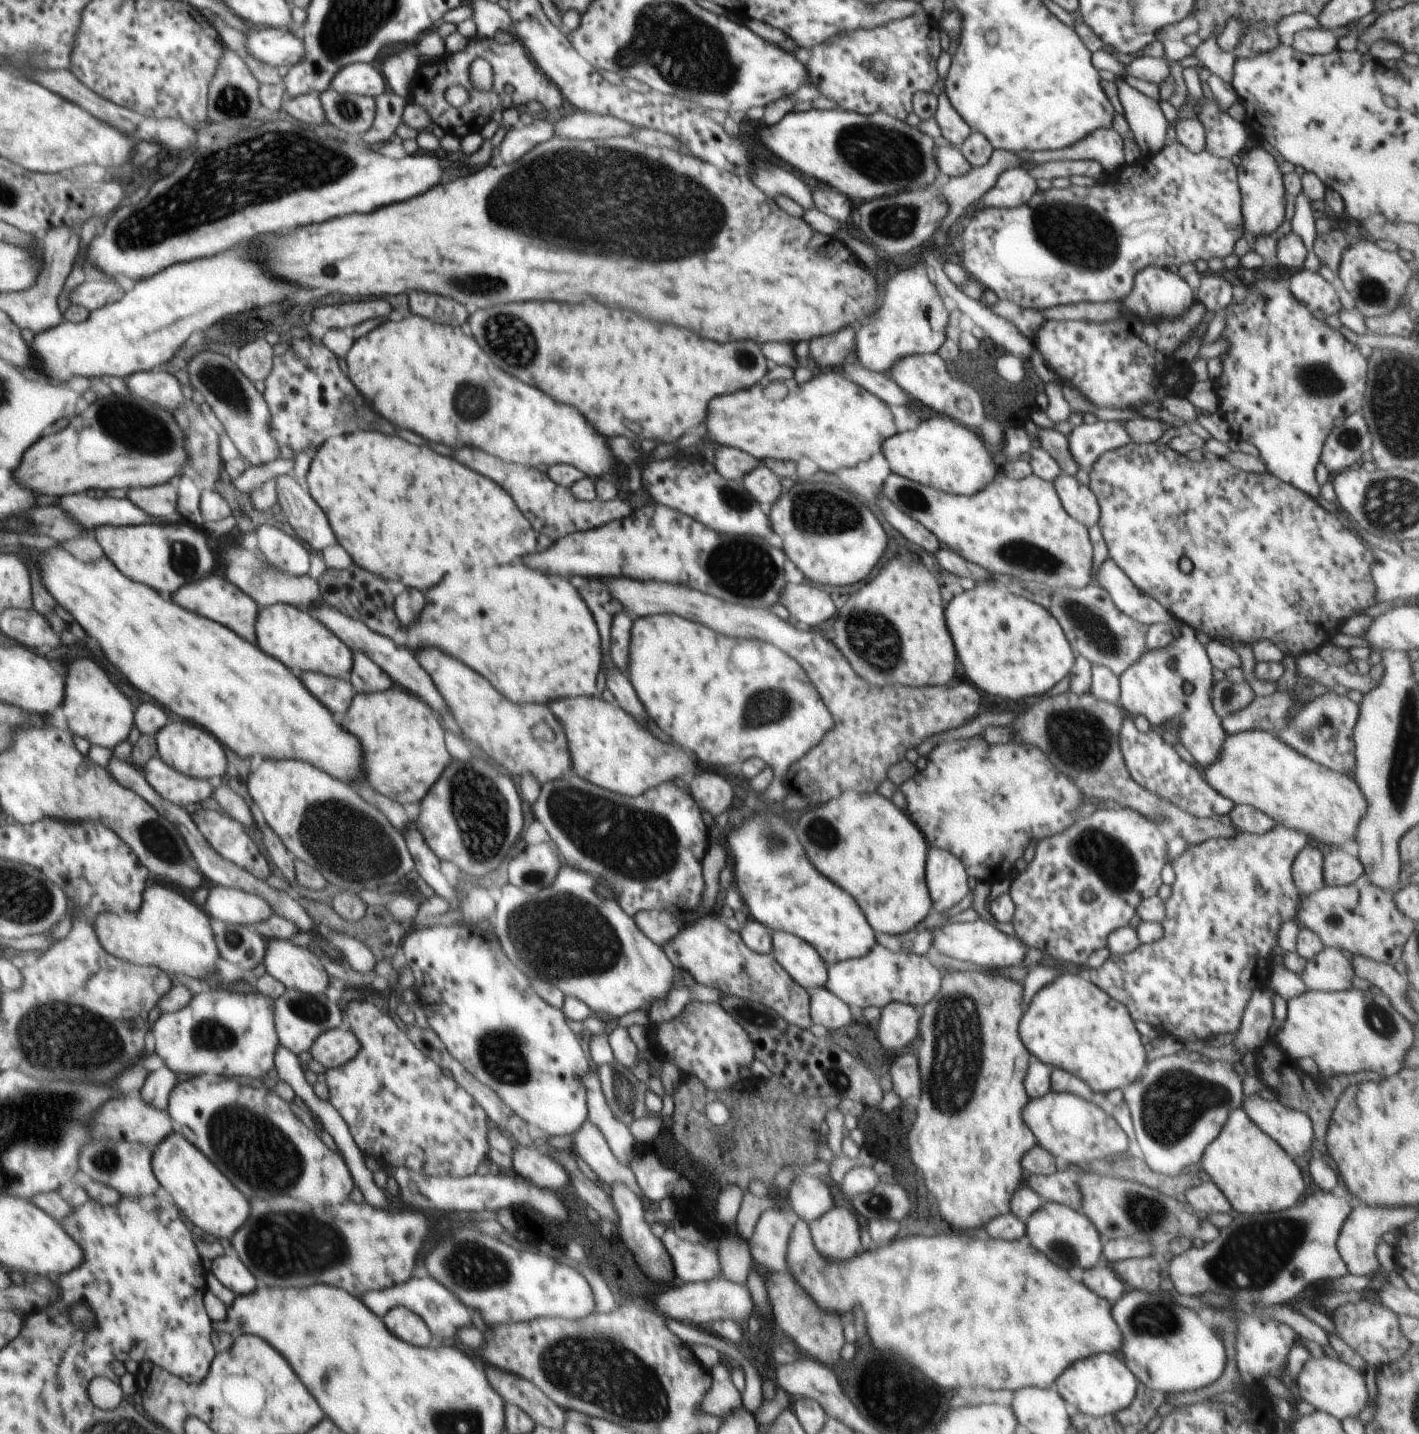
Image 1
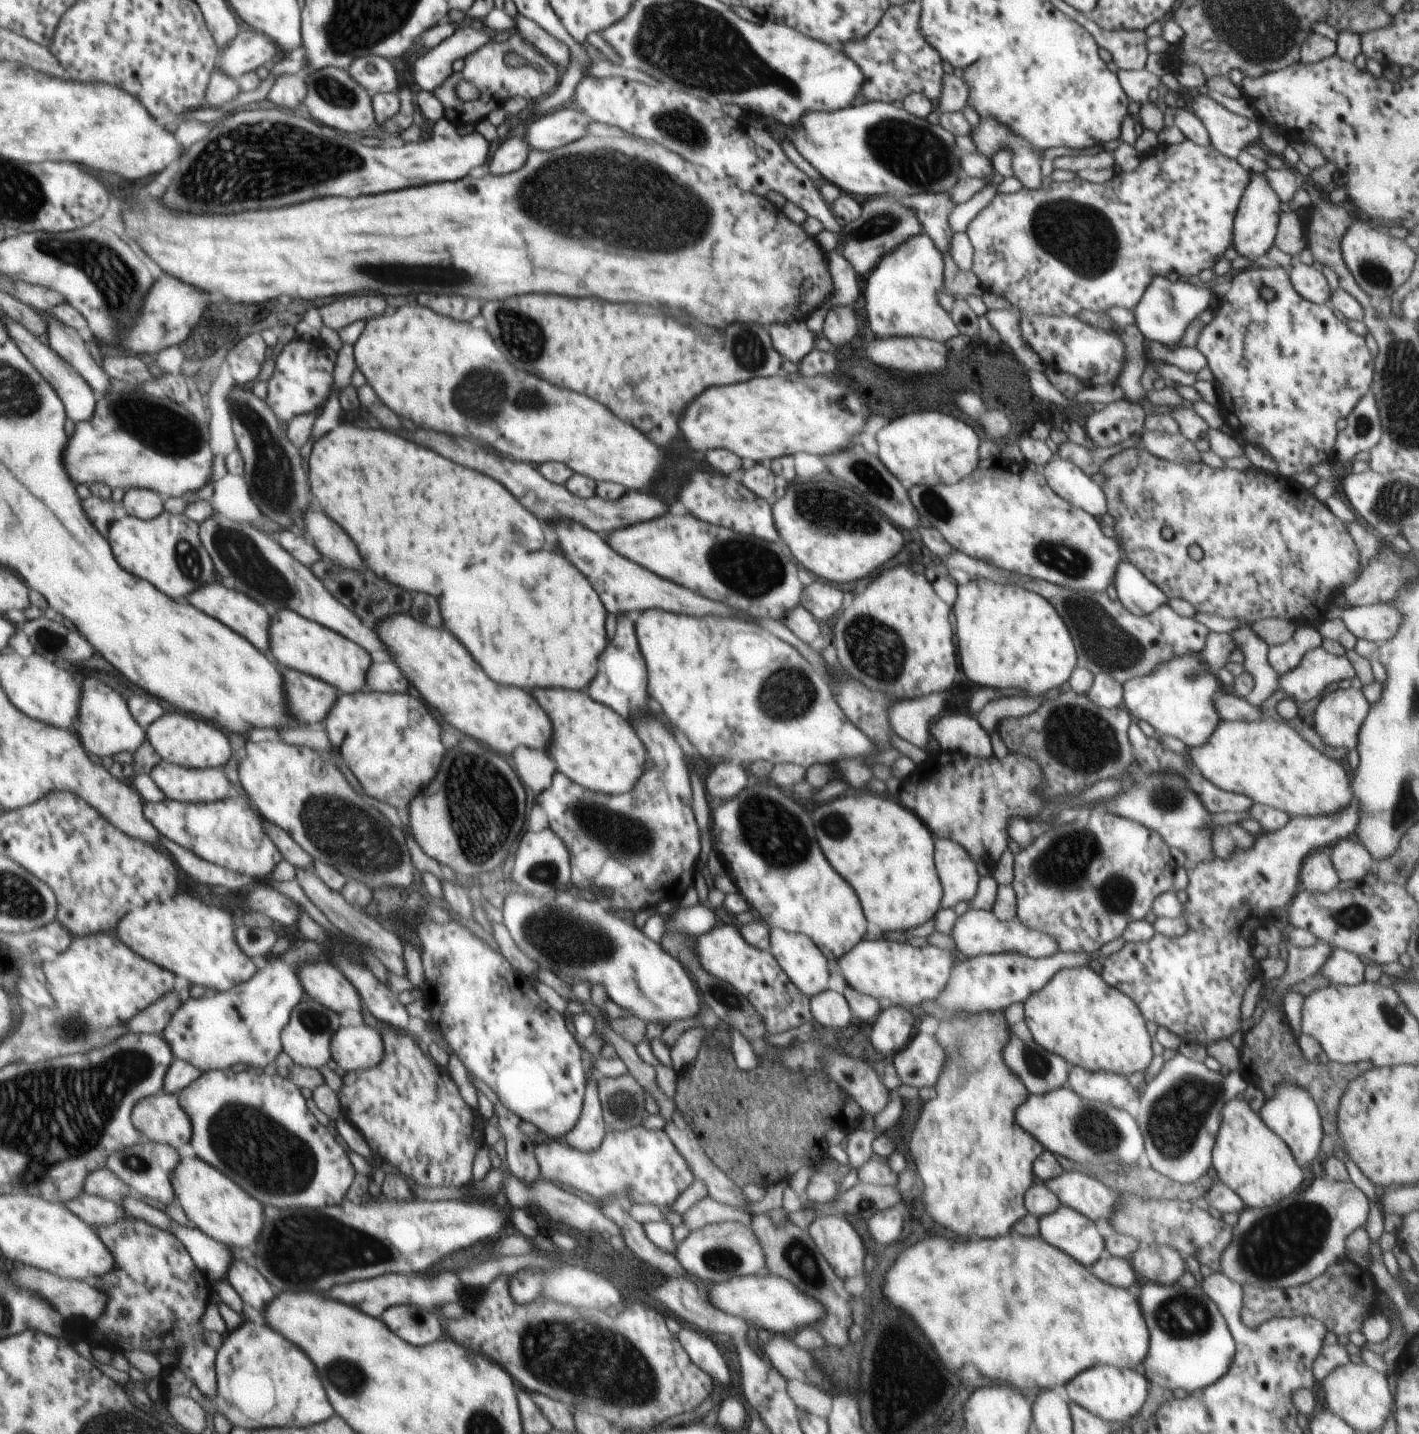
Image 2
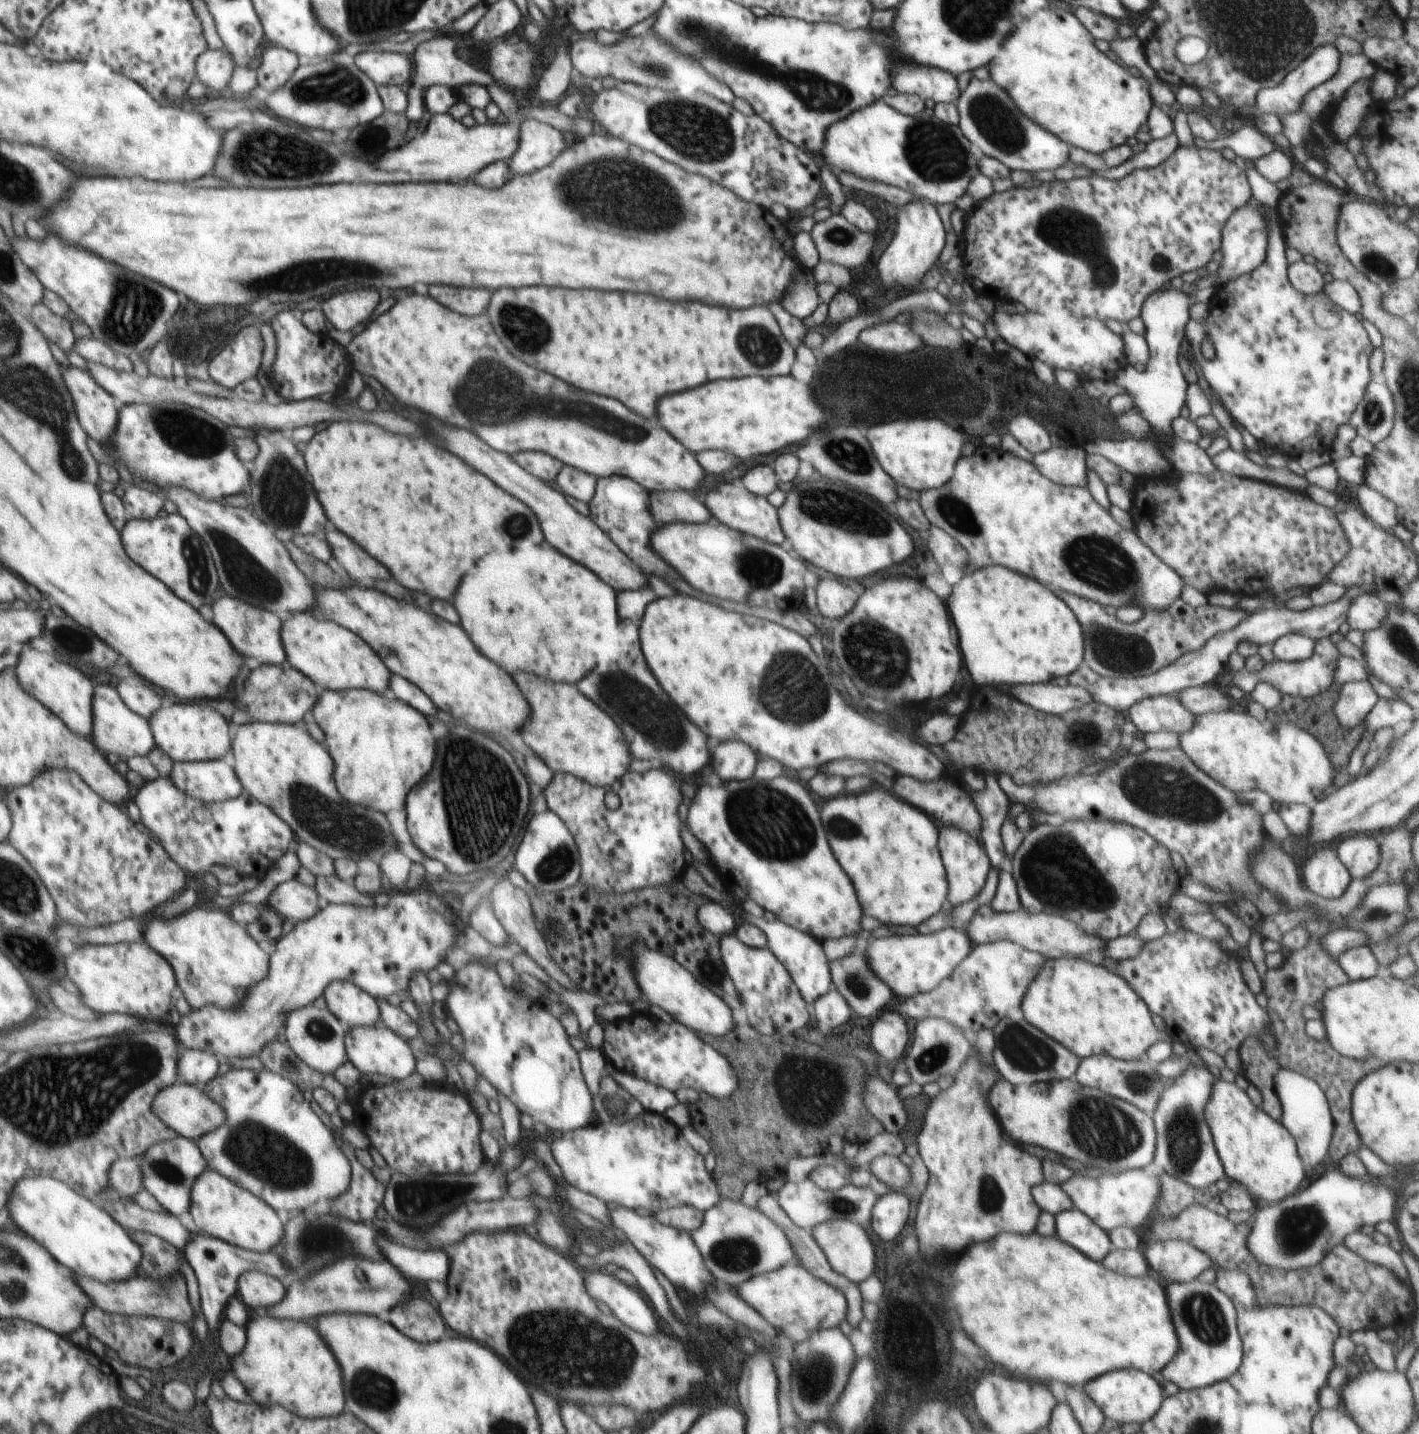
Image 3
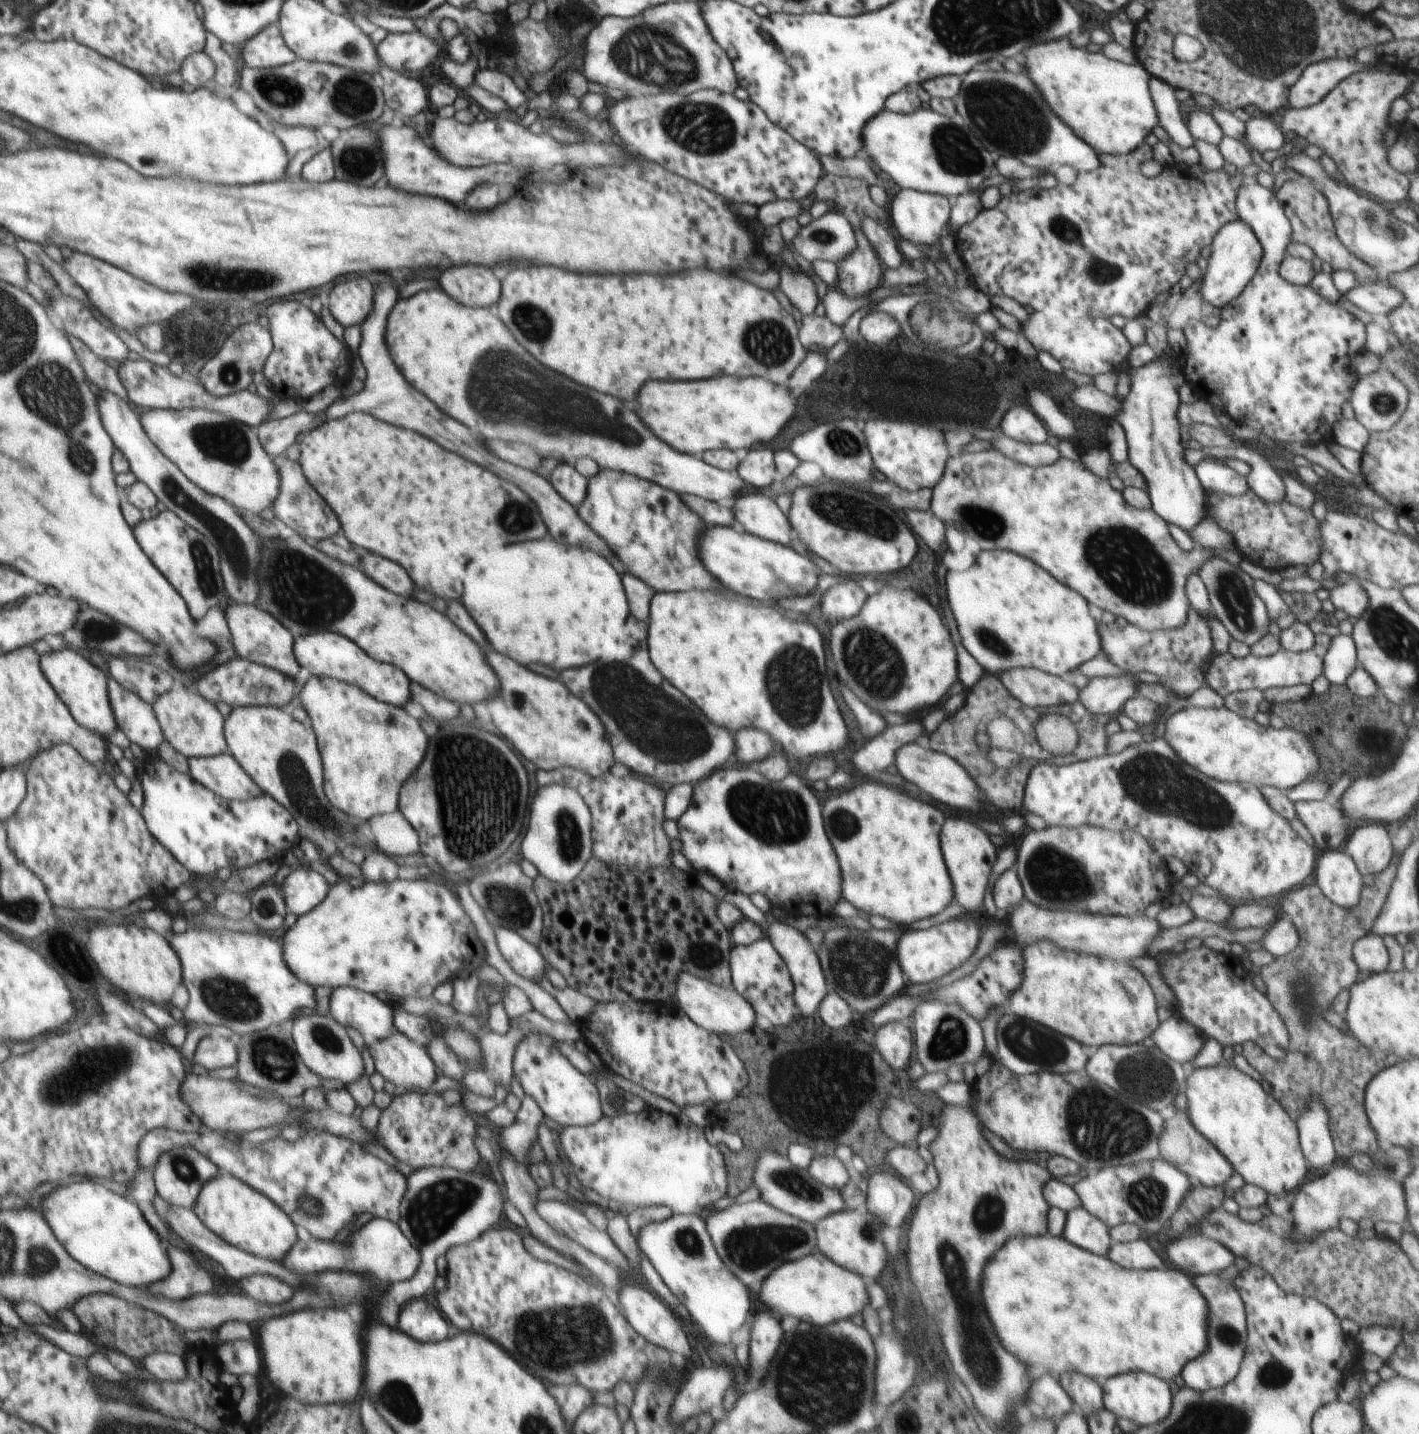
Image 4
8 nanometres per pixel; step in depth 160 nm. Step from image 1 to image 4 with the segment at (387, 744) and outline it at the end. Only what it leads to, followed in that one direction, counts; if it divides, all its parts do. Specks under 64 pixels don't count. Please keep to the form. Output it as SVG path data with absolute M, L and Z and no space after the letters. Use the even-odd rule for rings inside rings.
M314 675L299 691L298 698L304 704L316 732L324 767L324 790L328 800L360 823L369 821L373 816L398 810L401 786L420 766L428 746L428 737L420 727L420 714L406 707L386 704L356 685Z

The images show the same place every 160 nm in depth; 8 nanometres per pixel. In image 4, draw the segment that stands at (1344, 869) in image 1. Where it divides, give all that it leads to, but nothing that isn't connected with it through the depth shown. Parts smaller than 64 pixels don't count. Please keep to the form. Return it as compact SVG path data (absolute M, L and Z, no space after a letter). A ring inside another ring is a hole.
M1365 823L1360 828L1354 826L1342 850L1352 857L1362 876L1382 872L1394 854L1388 832L1380 823Z

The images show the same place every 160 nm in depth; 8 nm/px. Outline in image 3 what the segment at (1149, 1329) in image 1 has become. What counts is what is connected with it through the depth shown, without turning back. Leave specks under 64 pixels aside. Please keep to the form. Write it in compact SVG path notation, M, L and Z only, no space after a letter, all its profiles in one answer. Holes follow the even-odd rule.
M1197 1278L1185 1283L1165 1283L1165 1292L1179 1349L1177 1355L1161 1368L1164 1382L1174 1382L1180 1389L1194 1390L1229 1379L1243 1359L1243 1344L1237 1331L1237 1312L1233 1302L1216 1285Z

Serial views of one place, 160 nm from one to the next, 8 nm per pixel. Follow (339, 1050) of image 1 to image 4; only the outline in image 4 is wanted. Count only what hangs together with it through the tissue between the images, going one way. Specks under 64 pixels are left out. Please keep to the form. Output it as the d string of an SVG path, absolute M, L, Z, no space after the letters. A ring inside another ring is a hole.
M396 1027L389 1037L374 1040L366 1045L374 1061L375 1070L380 1072L384 1080L396 1084L398 1088L404 1086L408 1092L426 1093L426 1088L436 1080L436 1066L426 1048L404 1036Z

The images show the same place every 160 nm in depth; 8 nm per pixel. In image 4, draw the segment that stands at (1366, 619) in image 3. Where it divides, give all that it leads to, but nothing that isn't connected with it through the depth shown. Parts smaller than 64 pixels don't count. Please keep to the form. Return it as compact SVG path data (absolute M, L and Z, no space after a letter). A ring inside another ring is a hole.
M1342 580L1330 590L1329 599L1335 608L1343 610L1349 617L1360 619L1369 605L1367 590L1358 582Z

